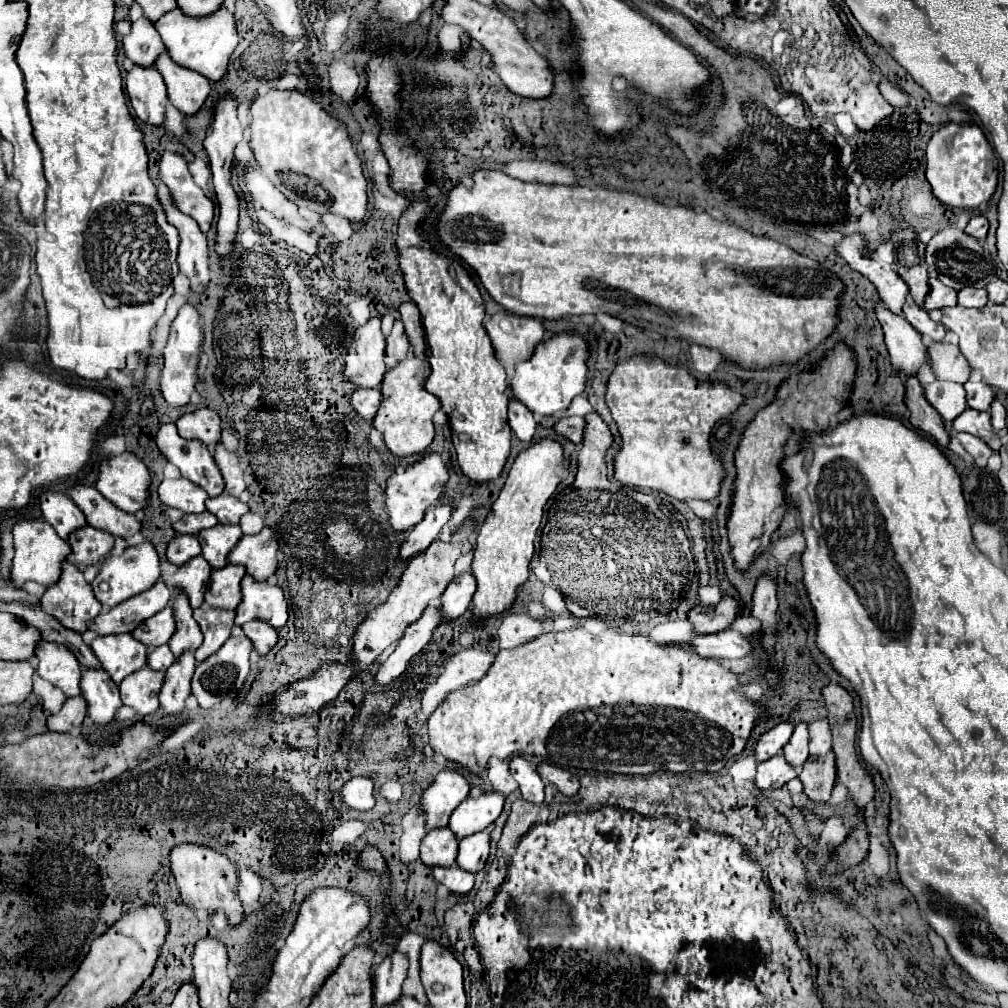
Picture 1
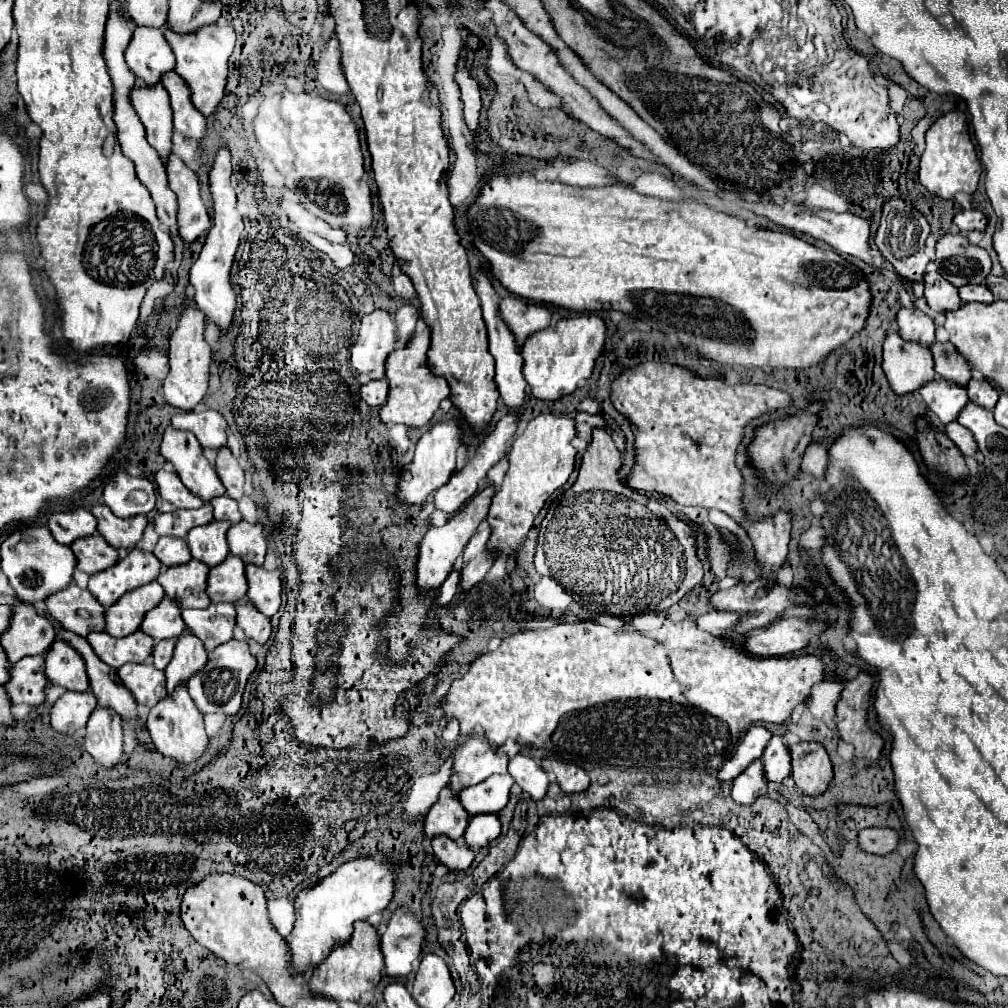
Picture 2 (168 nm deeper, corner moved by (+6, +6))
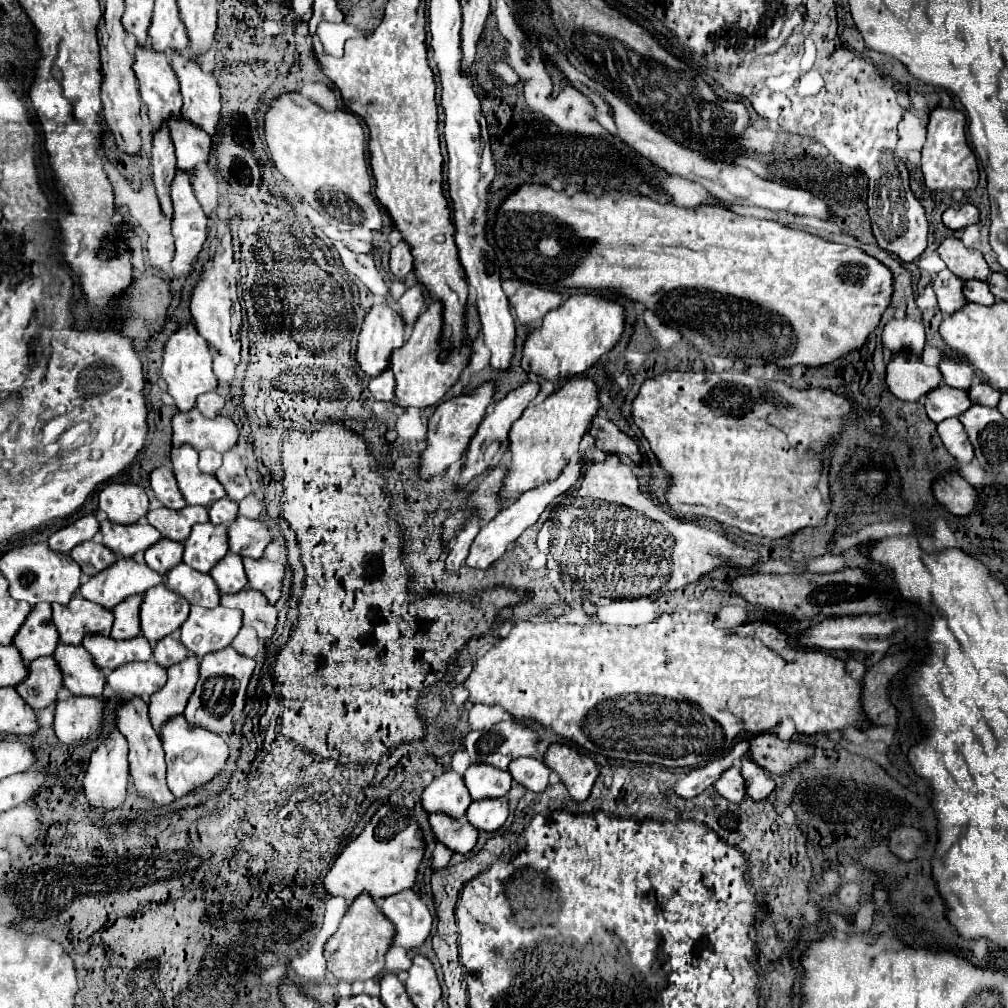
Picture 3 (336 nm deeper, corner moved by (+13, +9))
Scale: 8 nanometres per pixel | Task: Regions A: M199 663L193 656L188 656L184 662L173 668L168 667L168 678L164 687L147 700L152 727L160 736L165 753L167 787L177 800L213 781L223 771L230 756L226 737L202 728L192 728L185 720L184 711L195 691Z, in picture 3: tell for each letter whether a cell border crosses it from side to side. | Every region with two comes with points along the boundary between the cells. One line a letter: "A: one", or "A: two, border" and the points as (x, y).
A: two, border (183, 714), (181, 713), (173, 717), (161, 729), (160, 736)

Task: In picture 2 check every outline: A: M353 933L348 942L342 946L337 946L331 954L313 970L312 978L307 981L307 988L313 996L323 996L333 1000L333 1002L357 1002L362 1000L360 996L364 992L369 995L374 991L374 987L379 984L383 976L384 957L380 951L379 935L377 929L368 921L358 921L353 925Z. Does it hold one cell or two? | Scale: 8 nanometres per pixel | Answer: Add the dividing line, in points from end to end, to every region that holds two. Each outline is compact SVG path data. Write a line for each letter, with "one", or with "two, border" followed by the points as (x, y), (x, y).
A: one

